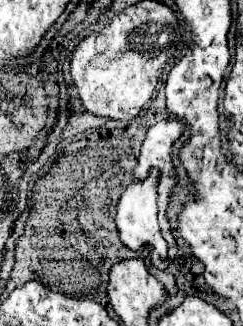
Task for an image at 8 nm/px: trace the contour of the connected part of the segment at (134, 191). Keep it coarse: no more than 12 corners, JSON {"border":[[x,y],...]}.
{"border":[[157,172],[129,184],[115,224],[121,242],[167,258],[157,224]]}

